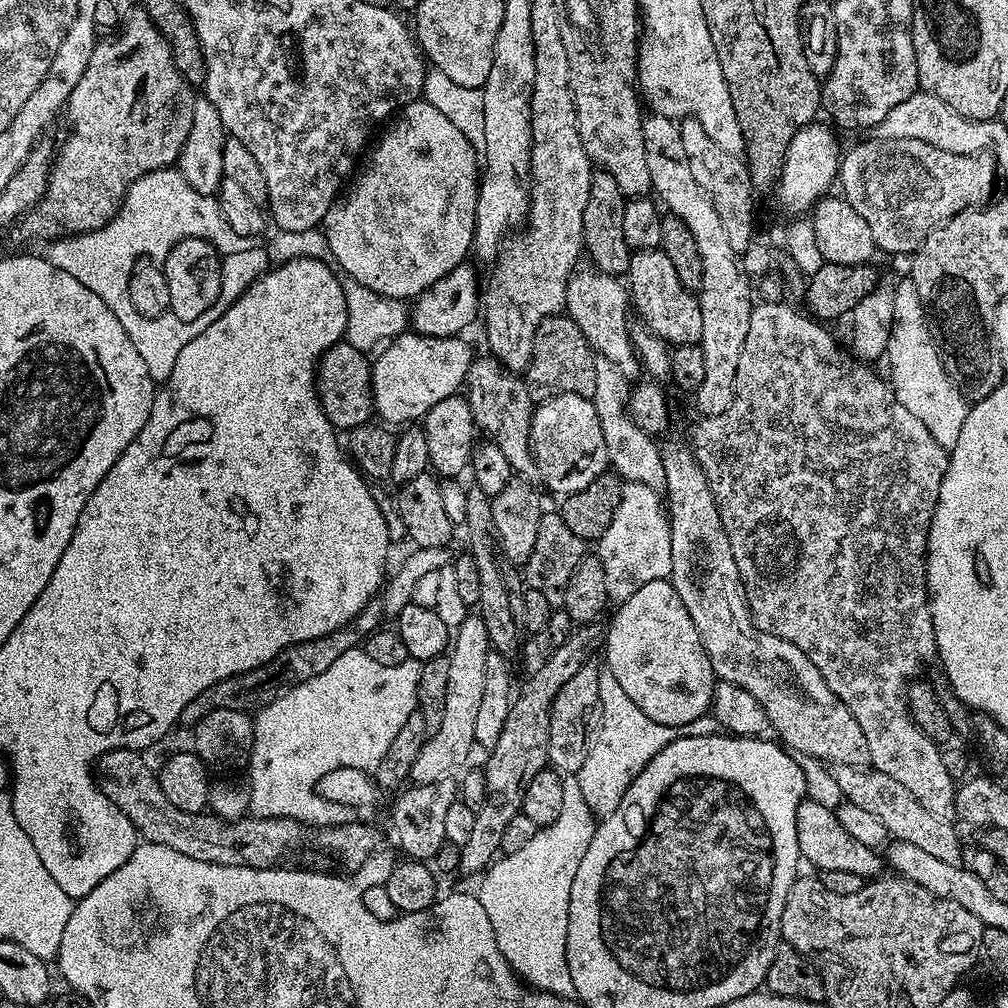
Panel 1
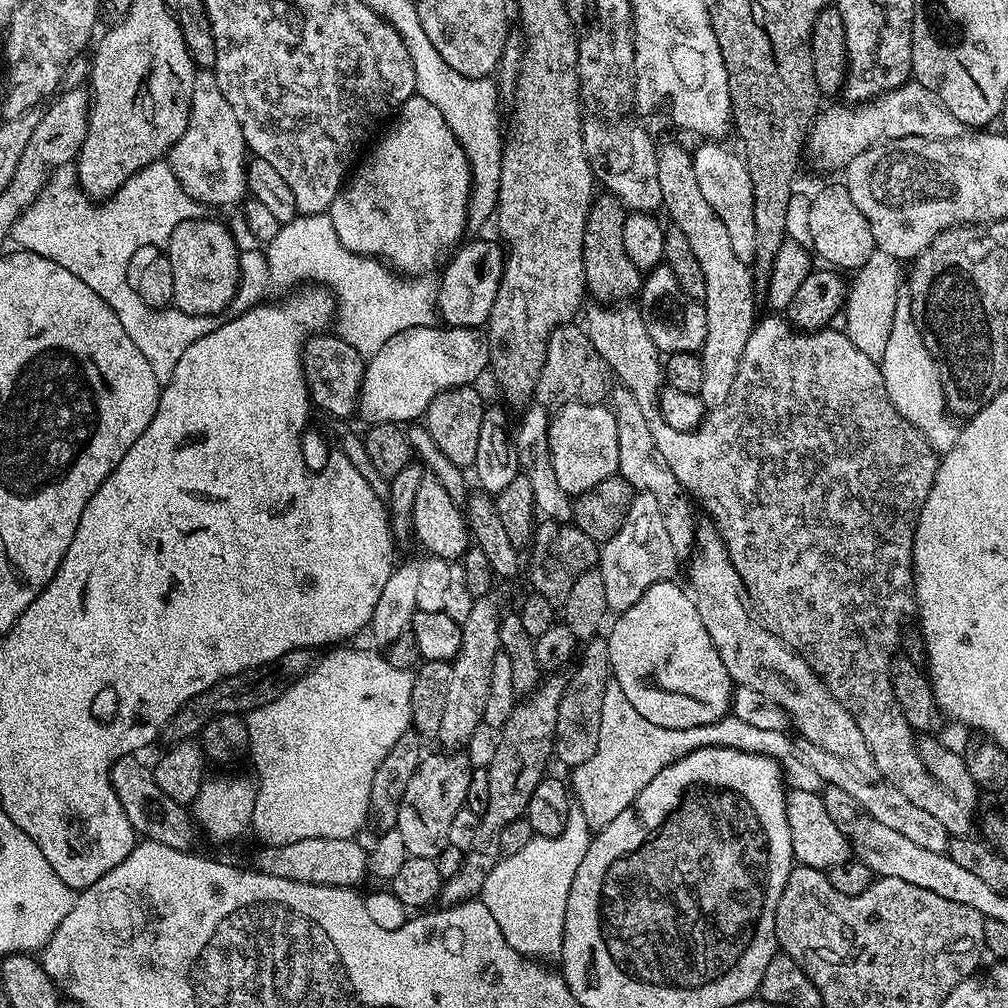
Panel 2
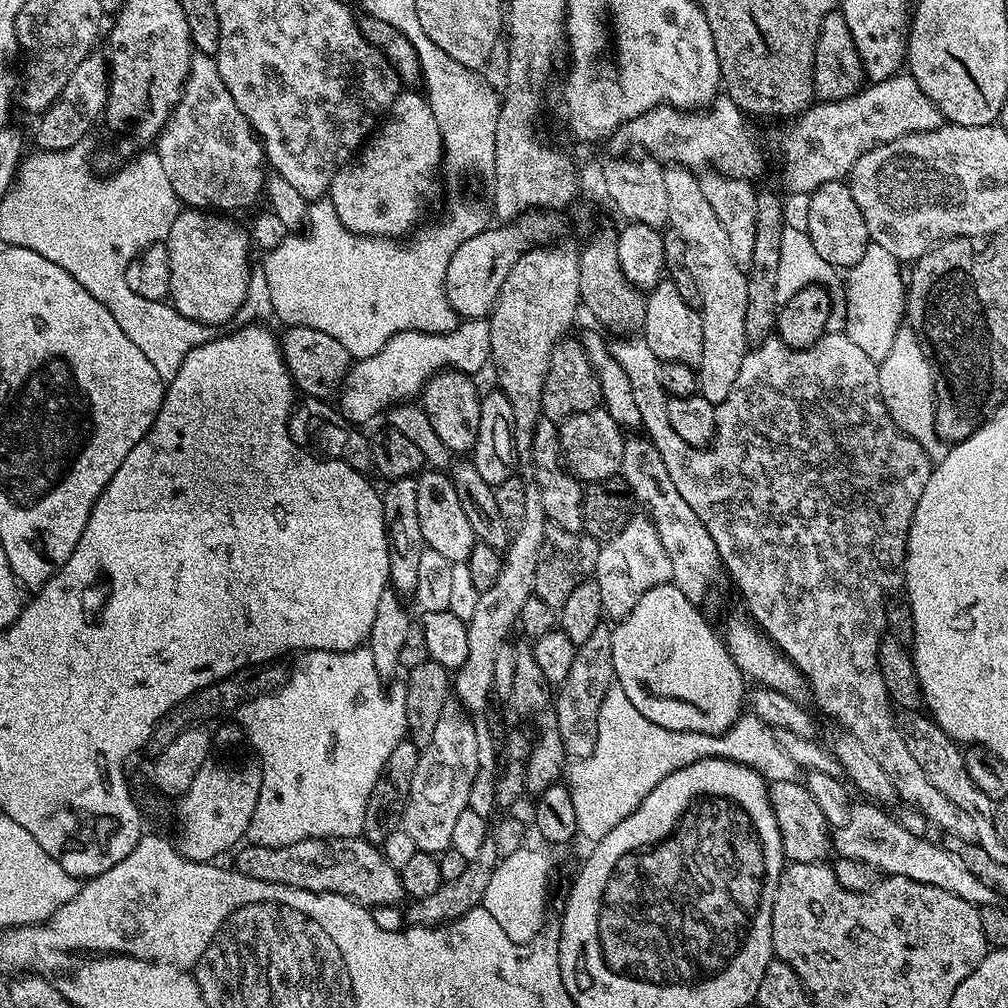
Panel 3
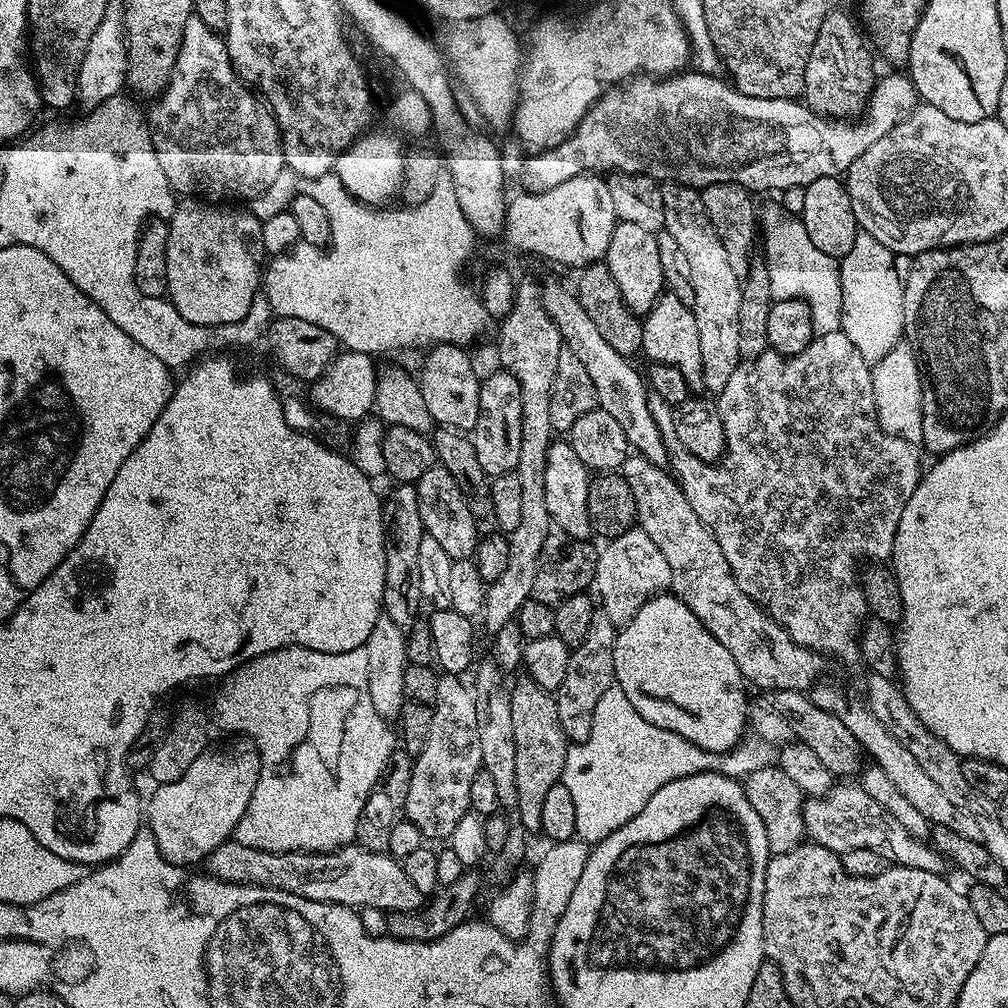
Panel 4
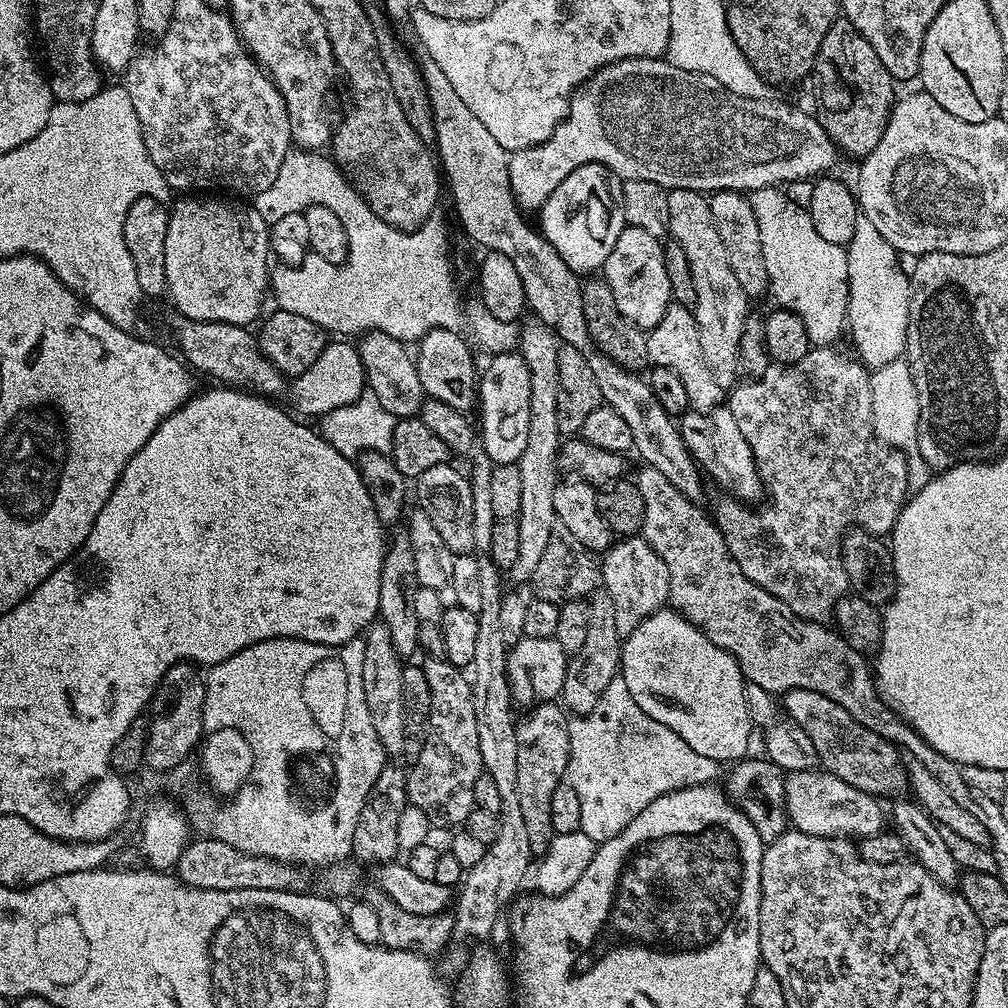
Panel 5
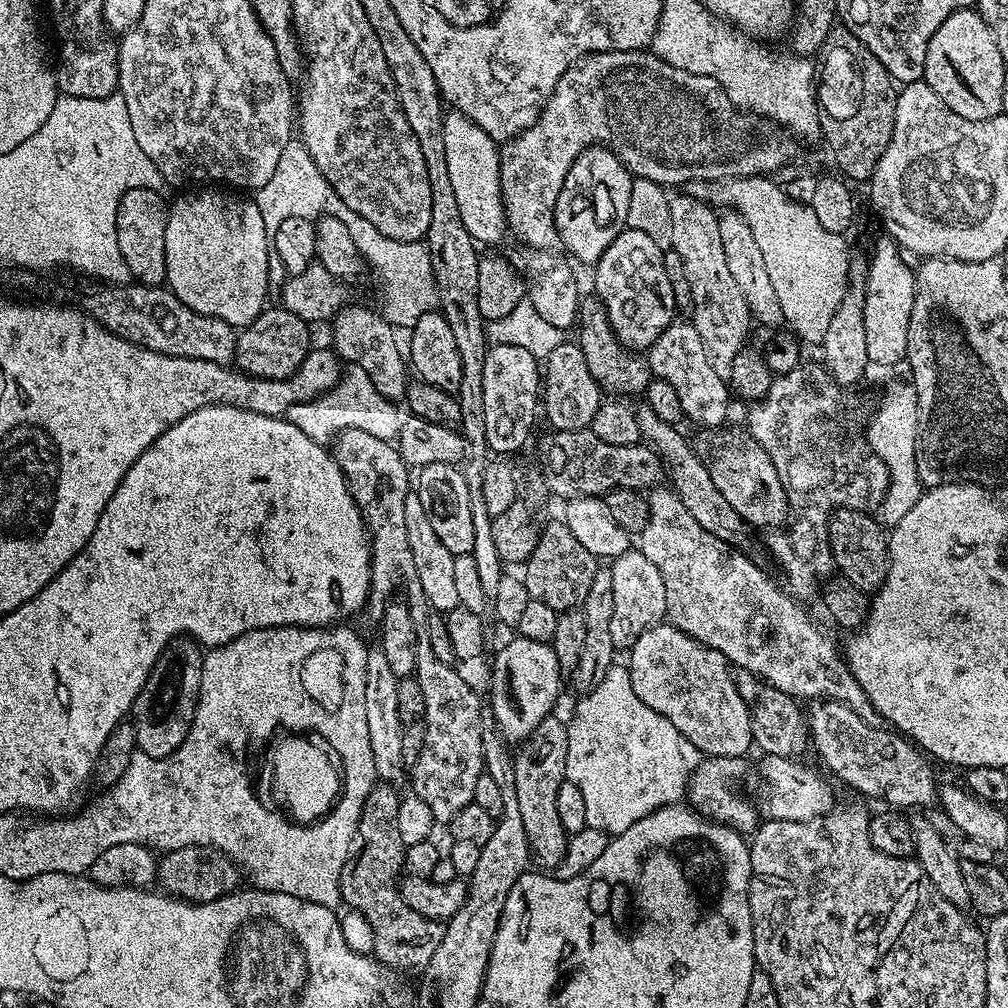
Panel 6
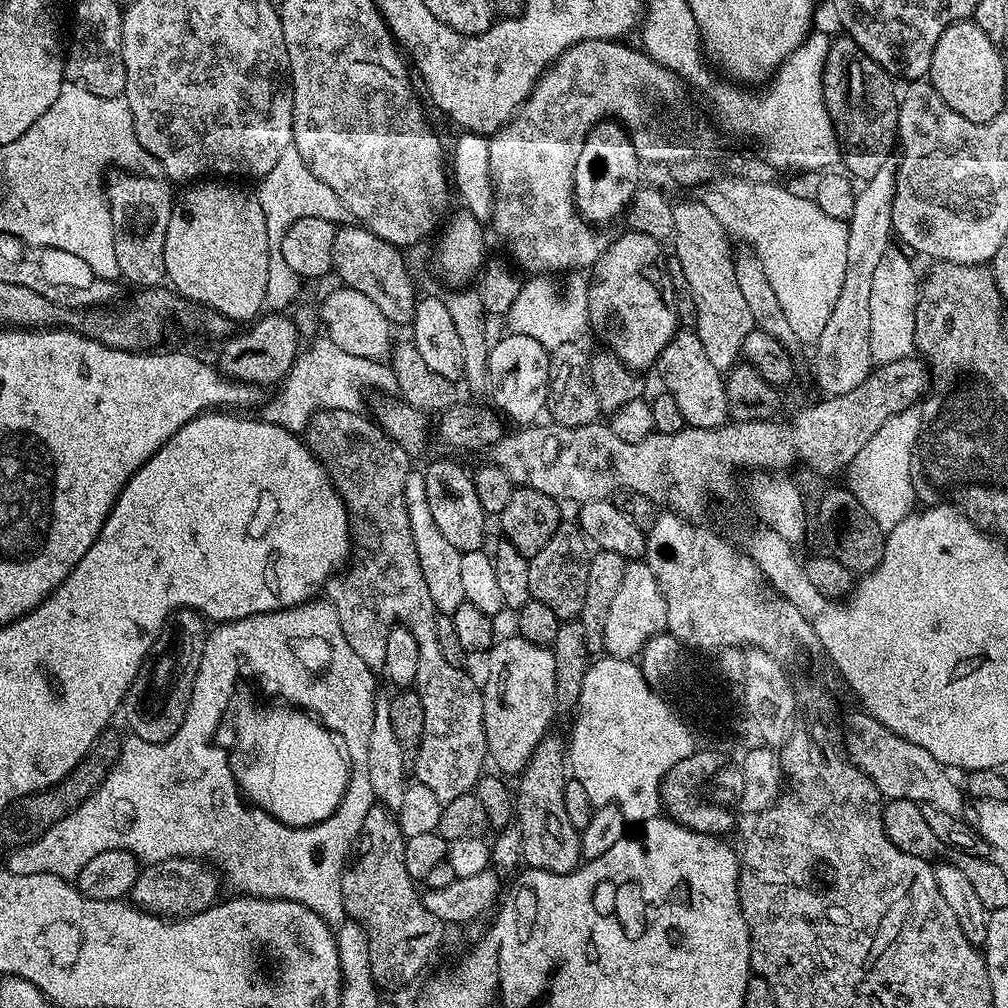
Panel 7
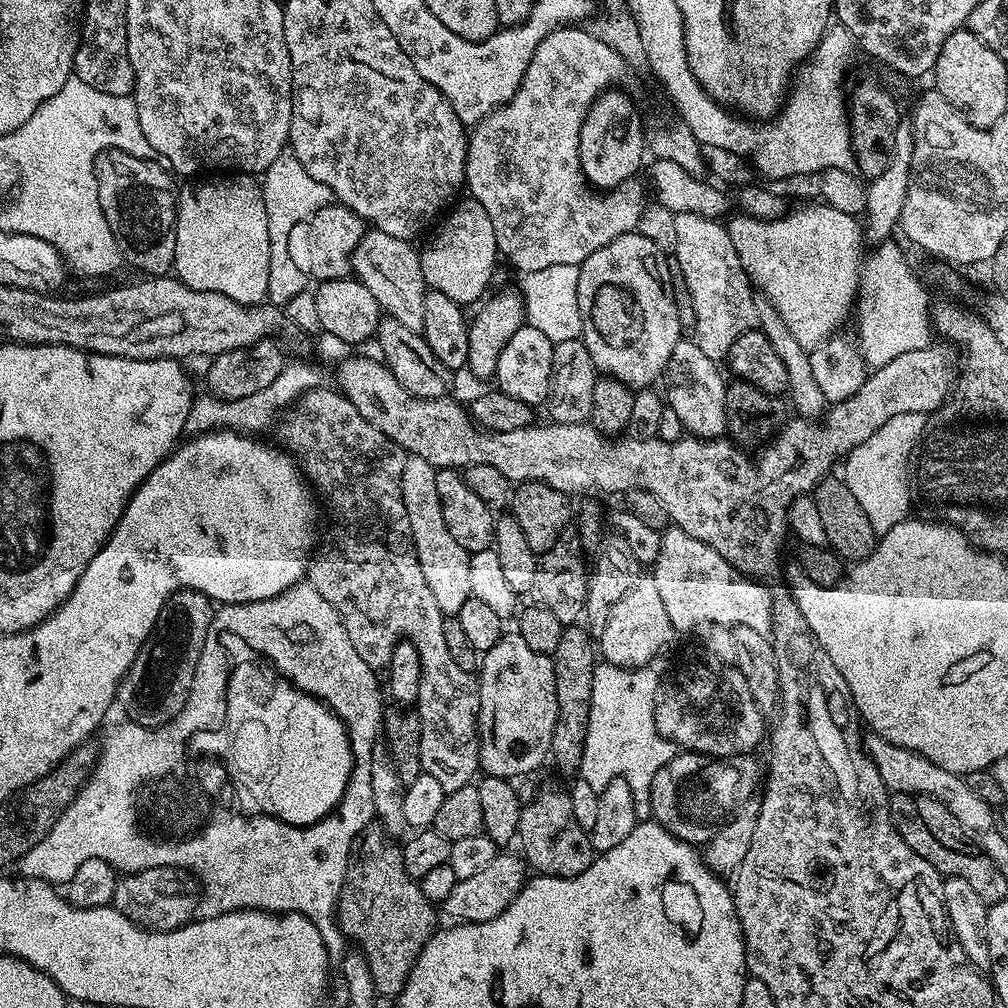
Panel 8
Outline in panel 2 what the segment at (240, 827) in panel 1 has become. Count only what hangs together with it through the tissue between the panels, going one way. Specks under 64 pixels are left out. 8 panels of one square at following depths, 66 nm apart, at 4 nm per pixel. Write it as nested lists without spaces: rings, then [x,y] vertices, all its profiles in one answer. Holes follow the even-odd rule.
[[[136,754],[123,756],[114,762],[112,767],[112,789],[114,794],[118,794],[118,800],[126,810],[126,818],[130,818],[130,826],[137,837],[145,840],[153,840],[162,846],[170,846],[183,852],[195,849],[198,825],[193,813],[185,805],[174,802],[174,798],[162,794],[153,769],[149,765],[147,768],[140,758]]]

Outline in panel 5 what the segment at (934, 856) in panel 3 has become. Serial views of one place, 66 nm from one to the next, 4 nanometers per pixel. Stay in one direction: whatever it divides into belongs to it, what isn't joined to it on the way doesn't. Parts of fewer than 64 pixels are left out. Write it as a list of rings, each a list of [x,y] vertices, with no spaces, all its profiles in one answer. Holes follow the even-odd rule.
[[[815,769],[789,773],[784,779],[784,802],[793,829],[808,836],[864,839],[883,831],[886,812],[877,797],[850,786],[831,772]]]

